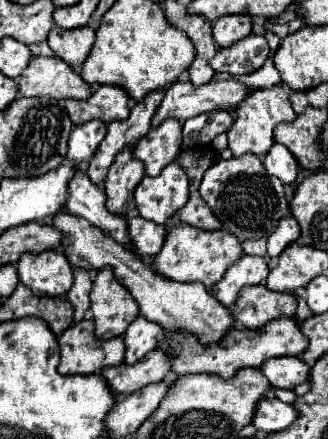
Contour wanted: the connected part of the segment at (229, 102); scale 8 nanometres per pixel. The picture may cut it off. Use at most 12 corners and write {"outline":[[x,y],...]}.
{"outline":[[235,80],[193,86],[175,82],[153,116],[185,122],[203,112],[237,108],[249,92]]}

